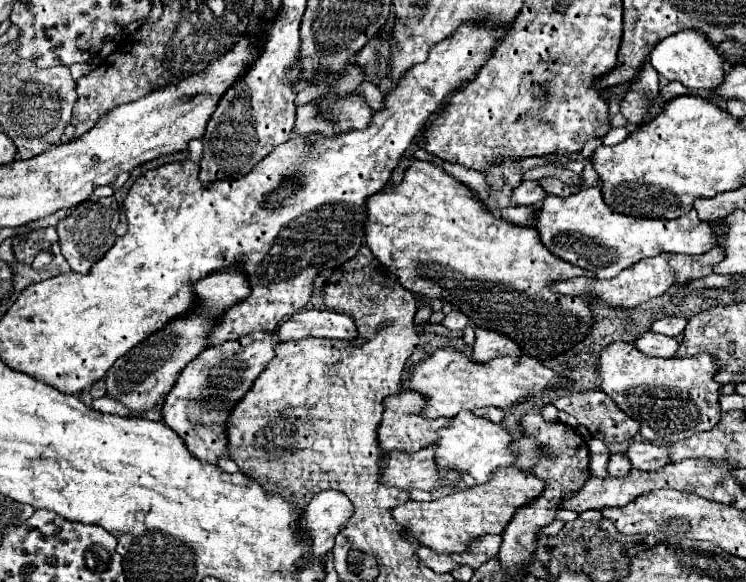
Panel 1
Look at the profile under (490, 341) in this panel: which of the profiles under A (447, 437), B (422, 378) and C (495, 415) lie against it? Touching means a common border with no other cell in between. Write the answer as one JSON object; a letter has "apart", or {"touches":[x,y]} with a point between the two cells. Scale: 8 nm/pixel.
{"A":"apart","B":{"touches":[494,358]},"C":"apart"}

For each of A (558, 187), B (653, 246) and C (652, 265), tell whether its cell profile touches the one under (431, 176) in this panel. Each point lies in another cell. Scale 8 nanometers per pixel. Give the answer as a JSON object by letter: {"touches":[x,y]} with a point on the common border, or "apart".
{"A":"apart","B":{"touches":[556,255]},"C":{"touches":[567,294]}}

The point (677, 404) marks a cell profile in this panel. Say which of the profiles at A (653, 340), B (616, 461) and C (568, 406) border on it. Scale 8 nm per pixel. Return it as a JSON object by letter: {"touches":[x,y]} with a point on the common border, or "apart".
{"A":{"touches":[651,355]},"B":"apart","C":{"touches":[620,409]}}

